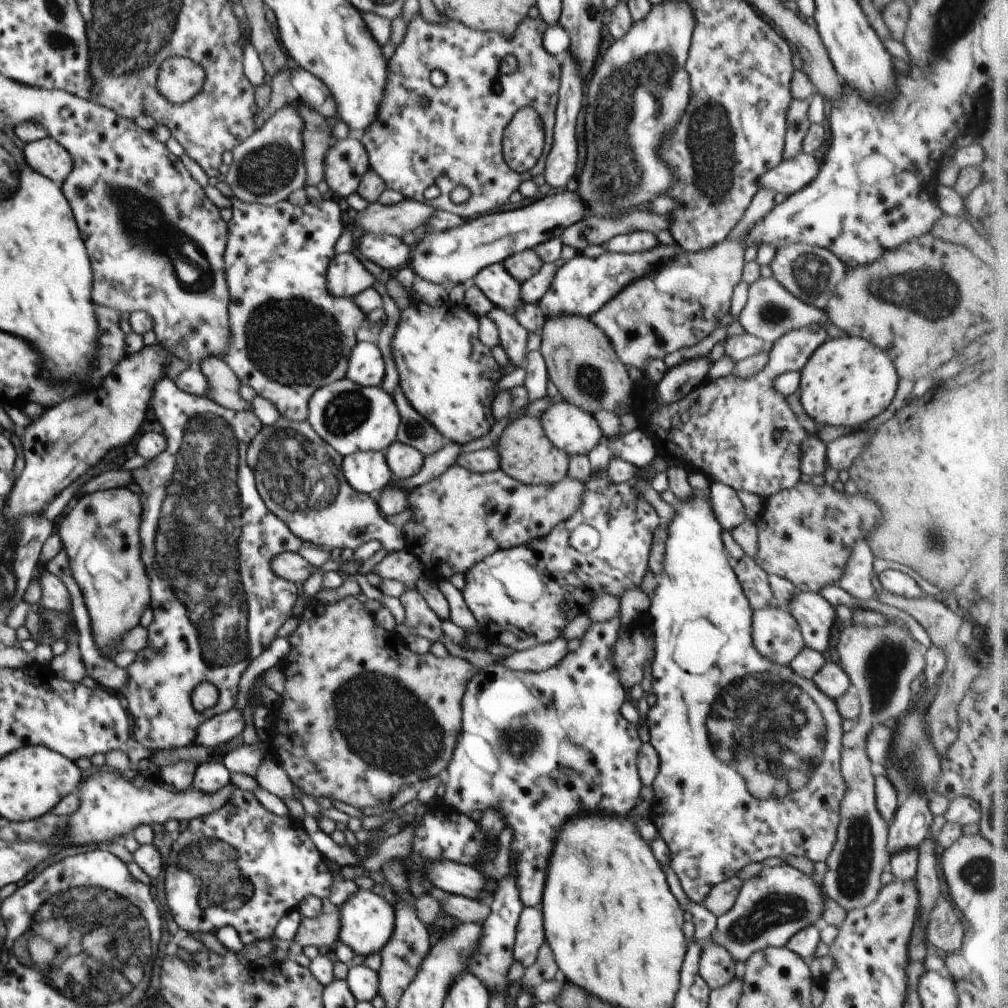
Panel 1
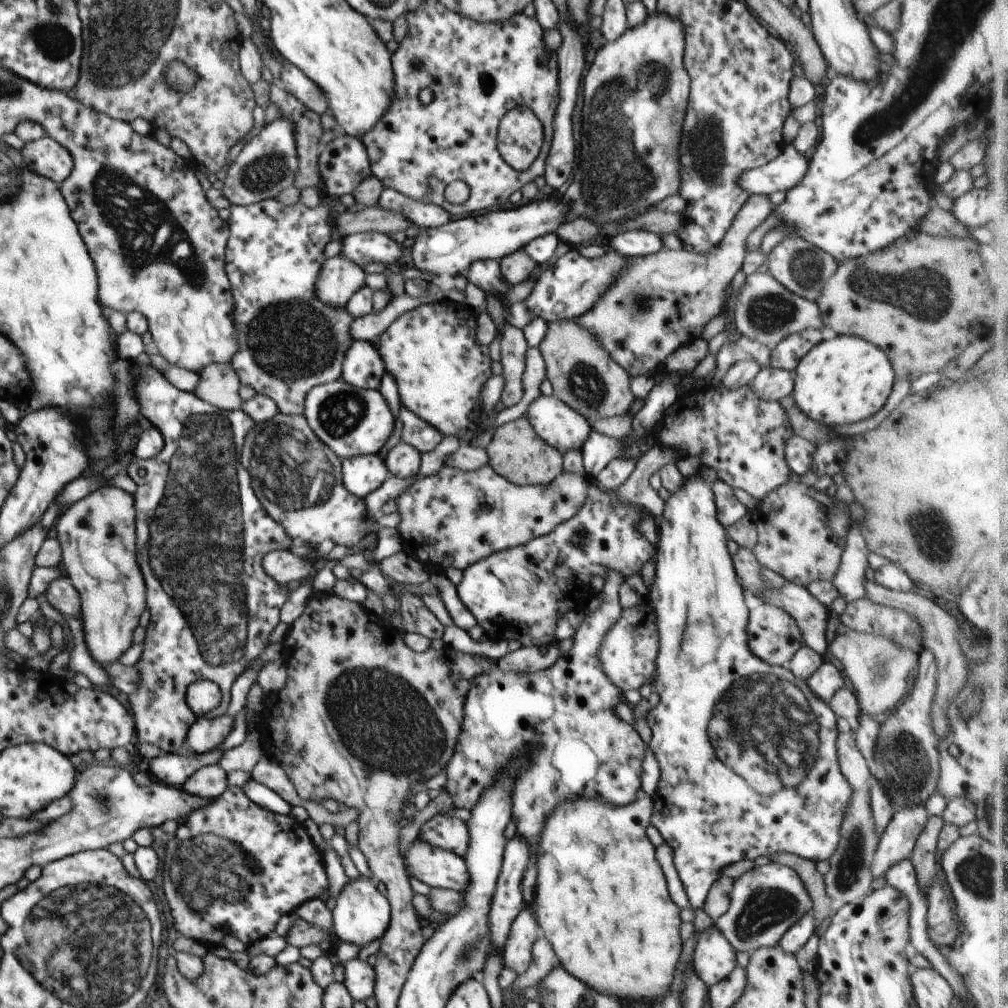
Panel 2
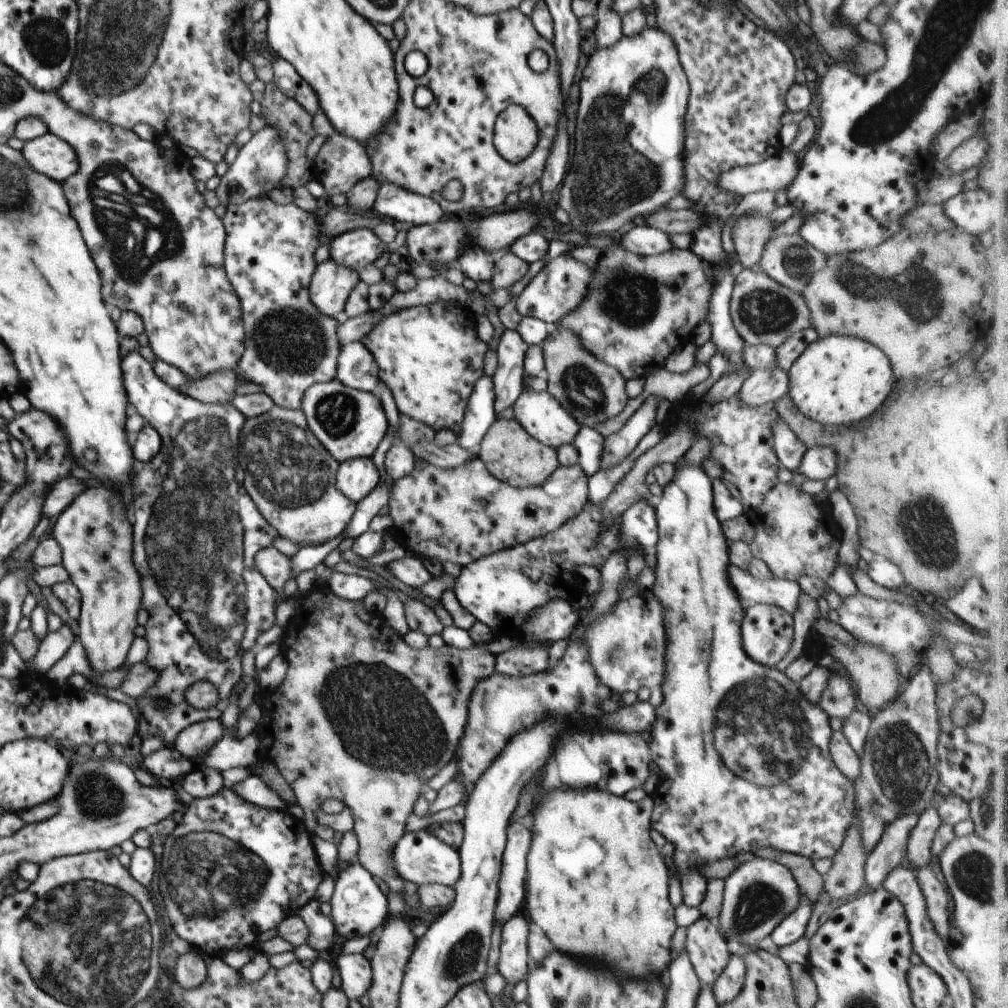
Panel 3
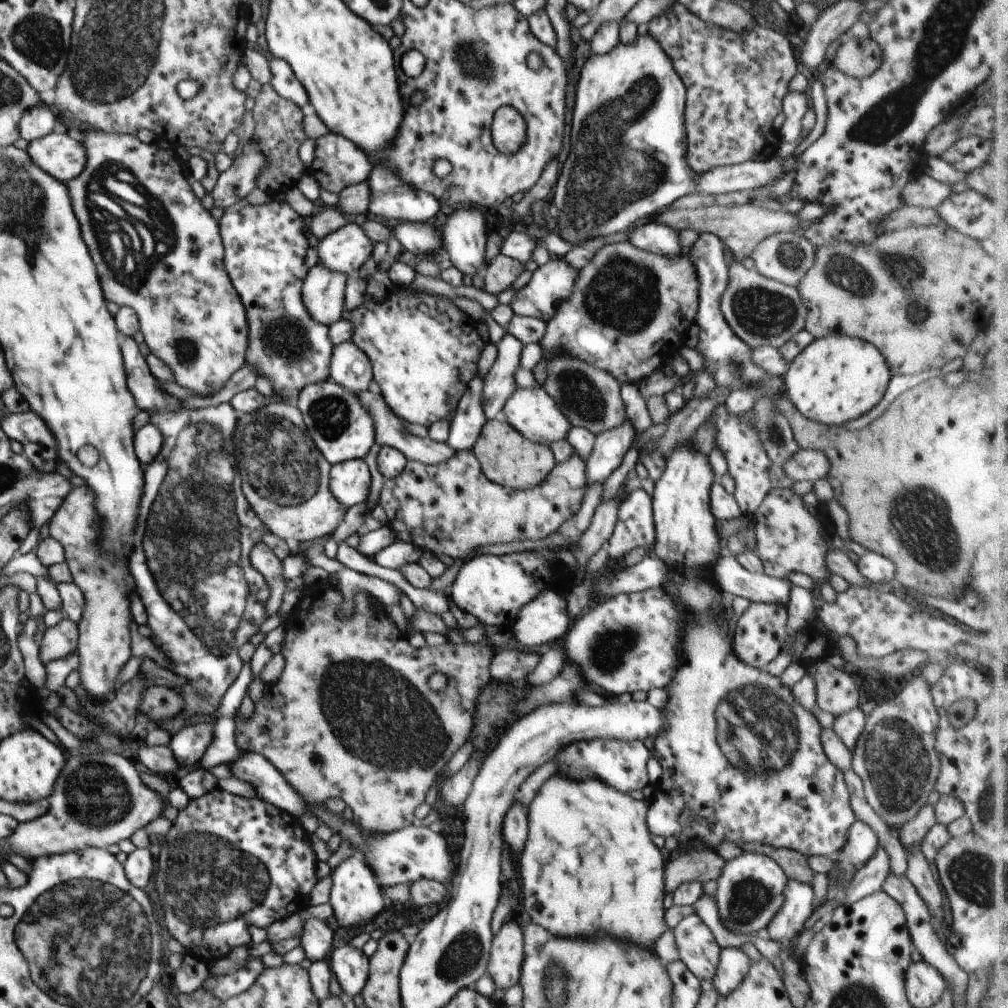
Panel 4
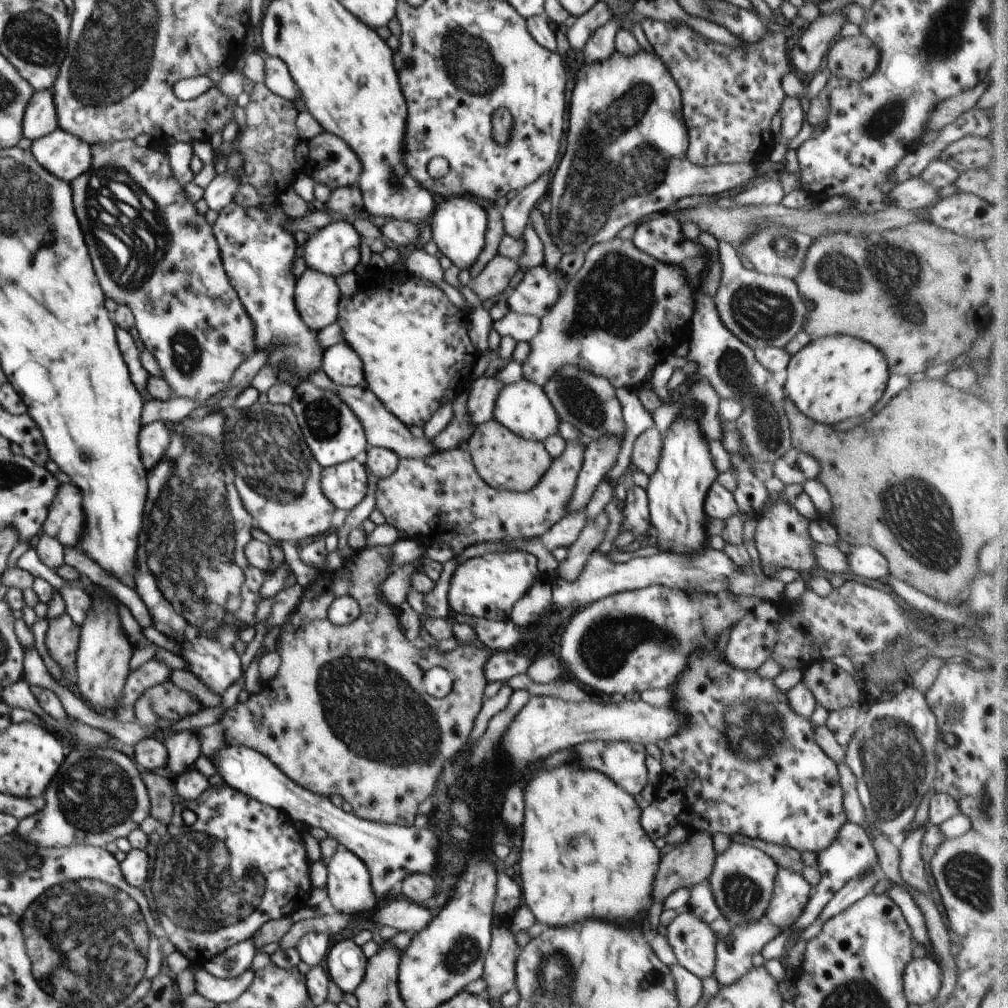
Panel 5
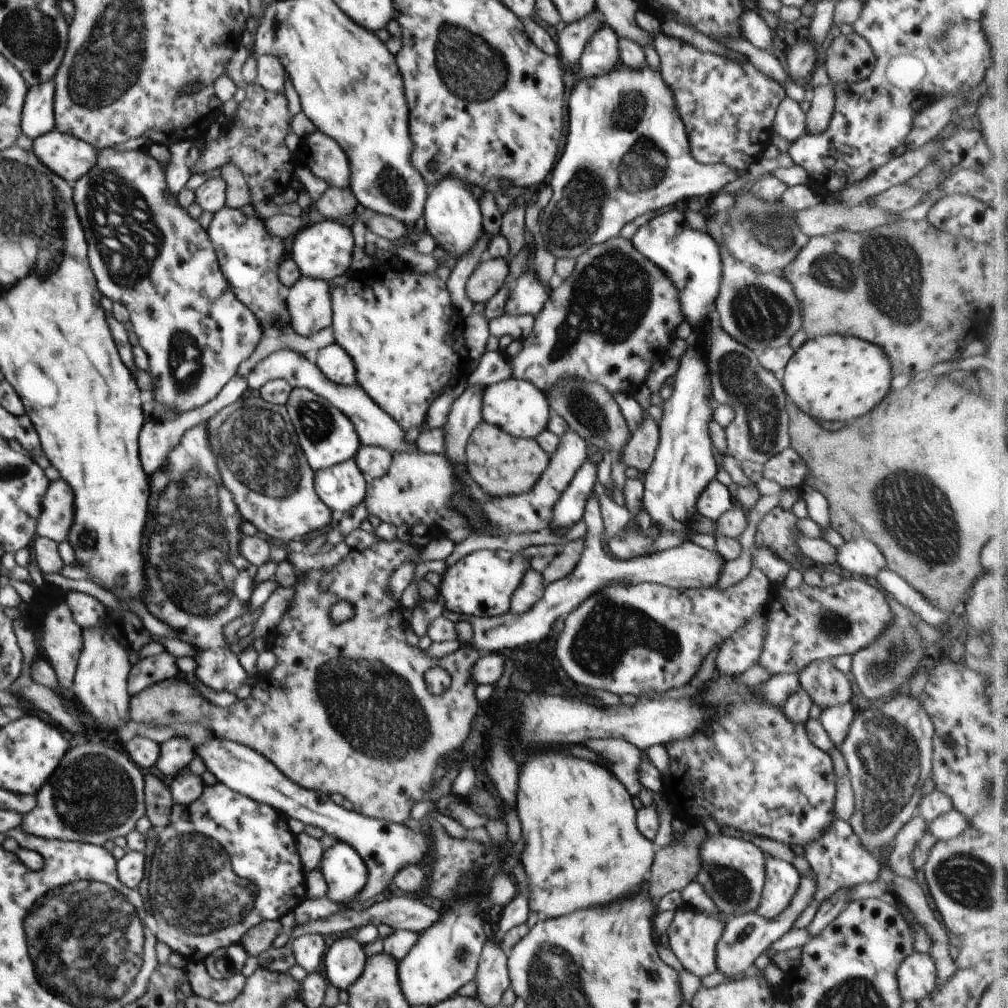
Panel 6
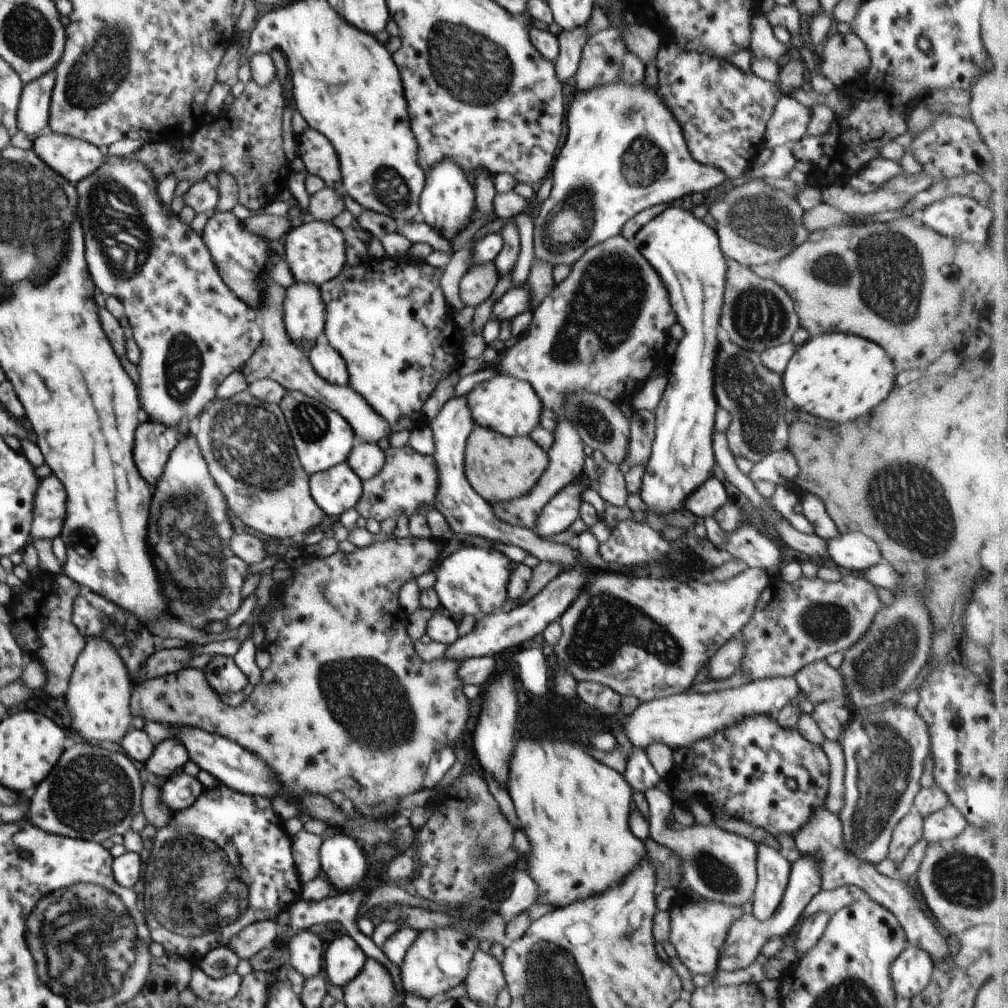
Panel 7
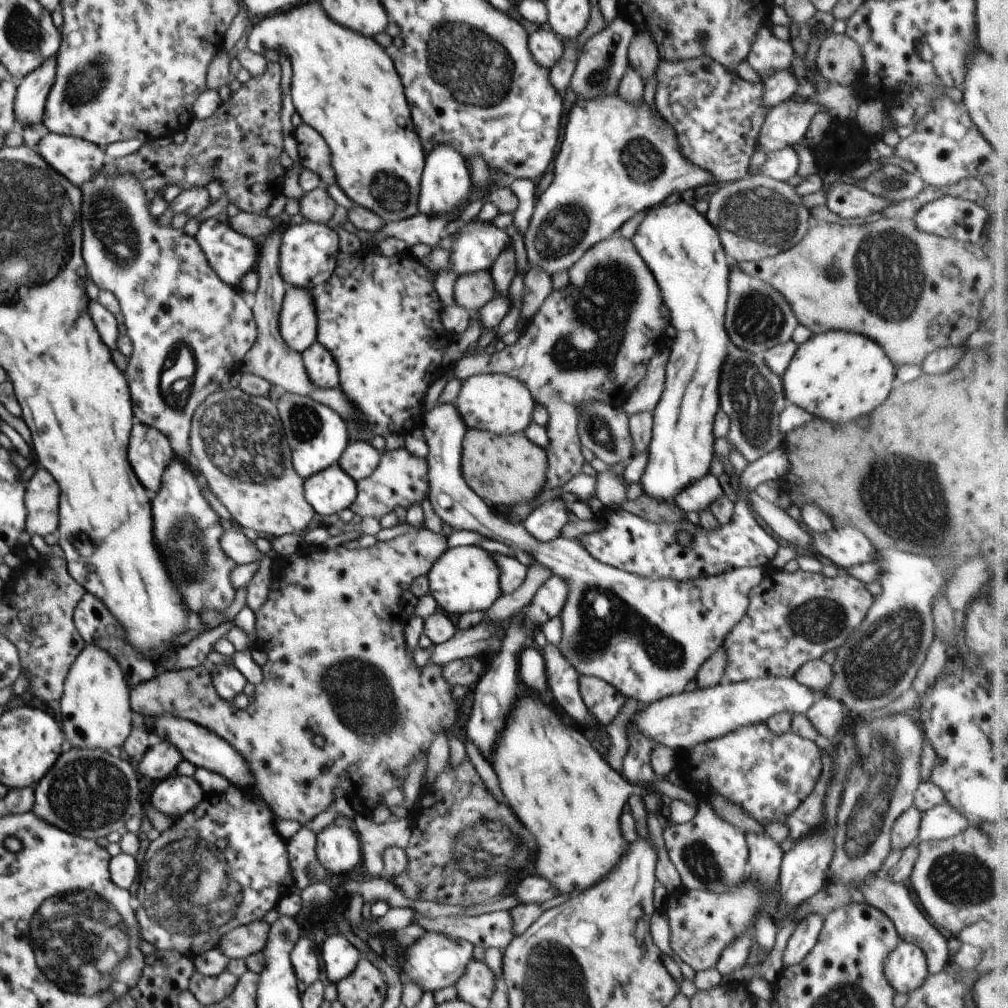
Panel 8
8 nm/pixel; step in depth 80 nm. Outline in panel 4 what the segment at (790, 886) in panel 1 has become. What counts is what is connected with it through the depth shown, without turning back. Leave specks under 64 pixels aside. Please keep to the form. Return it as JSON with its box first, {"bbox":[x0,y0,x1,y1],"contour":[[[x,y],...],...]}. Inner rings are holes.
{"bbox":[714,852,789,936],"contour":[[[743,852],[738,858],[726,861],[722,874],[716,880],[714,898],[723,925],[734,933],[756,936],[764,935],[769,922],[782,908],[789,878],[770,857]]]}

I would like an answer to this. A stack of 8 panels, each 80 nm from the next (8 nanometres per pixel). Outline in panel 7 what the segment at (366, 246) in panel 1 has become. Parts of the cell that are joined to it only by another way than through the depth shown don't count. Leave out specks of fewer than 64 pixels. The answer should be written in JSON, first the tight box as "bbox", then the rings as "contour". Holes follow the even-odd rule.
{"bbox":[283,221,346,286],"contour":[[[332,221],[298,222],[283,238],[284,260],[290,266],[295,282],[320,286],[338,276],[346,262],[346,242],[343,231]]]}

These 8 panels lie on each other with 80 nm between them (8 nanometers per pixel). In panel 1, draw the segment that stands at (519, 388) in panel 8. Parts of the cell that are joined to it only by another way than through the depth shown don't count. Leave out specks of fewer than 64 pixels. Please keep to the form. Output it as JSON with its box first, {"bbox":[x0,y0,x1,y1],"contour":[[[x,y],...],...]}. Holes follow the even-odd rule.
{"bbox":[540,399,603,456],"contour":[[[562,399],[540,418],[550,442],[570,456],[587,455],[603,437],[594,414]]]}

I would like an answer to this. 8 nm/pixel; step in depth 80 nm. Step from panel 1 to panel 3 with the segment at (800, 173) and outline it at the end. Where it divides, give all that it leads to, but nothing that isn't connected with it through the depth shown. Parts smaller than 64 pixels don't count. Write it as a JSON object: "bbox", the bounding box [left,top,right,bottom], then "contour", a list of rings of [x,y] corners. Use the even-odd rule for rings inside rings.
{"bbox":[719,147,801,197],"contour":[[[788,147],[780,154],[767,158],[755,165],[733,167],[723,172],[719,178],[719,189],[722,194],[734,194],[742,197],[750,192],[760,190],[778,191],[786,189],[798,176],[801,160]]]}

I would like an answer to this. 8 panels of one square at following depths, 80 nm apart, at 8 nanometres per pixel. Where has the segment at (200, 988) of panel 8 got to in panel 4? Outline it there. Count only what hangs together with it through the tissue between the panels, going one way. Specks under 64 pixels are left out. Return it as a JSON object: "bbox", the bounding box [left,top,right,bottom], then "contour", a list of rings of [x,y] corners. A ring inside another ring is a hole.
{"bbox":[202,957,264,1000],"contour":[[[252,957],[250,962],[235,972],[220,977],[210,974],[202,987],[206,987],[206,990],[209,990],[214,996],[224,1000],[248,990],[264,969],[263,960],[260,957]]]}

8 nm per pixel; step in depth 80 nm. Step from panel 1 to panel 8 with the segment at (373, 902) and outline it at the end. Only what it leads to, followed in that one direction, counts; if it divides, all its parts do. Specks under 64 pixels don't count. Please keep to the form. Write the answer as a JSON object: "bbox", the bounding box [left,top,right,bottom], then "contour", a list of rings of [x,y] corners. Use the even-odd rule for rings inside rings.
{"bbox":[316,824,363,877],"contour":[[[331,824],[316,836],[317,859],[332,877],[345,877],[363,862],[361,842],[353,828]]]}

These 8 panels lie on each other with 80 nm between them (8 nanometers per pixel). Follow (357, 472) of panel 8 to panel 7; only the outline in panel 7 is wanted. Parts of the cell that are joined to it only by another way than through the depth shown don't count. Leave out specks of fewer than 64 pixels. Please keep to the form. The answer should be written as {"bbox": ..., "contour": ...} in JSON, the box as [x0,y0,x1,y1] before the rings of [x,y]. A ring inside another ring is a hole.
{"bbox":[347,443,385,481],"contour":[[[374,443],[358,444],[350,451],[347,463],[365,481],[375,477],[382,470],[385,463],[385,452]]]}

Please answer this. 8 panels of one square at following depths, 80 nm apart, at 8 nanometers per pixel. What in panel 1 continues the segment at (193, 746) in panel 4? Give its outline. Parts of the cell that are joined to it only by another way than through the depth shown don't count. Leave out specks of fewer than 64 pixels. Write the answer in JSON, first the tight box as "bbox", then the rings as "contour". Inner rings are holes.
{"bbox":[194,709,244,747],"contour":[[[230,709],[203,722],[198,727],[197,740],[194,744],[221,747],[232,739],[241,738],[242,730],[244,730],[242,710]]]}

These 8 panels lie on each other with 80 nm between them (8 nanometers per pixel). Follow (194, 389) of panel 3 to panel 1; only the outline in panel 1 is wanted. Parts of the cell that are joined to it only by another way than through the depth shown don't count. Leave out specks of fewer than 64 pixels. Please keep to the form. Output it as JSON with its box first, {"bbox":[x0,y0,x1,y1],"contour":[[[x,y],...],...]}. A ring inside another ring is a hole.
{"bbox":[198,356,252,411],"contour":[[[209,356],[203,358],[198,368],[207,376],[209,382],[208,398],[216,404],[235,411],[252,411],[249,401],[243,400],[238,389],[241,384],[232,369],[220,357]]]}

